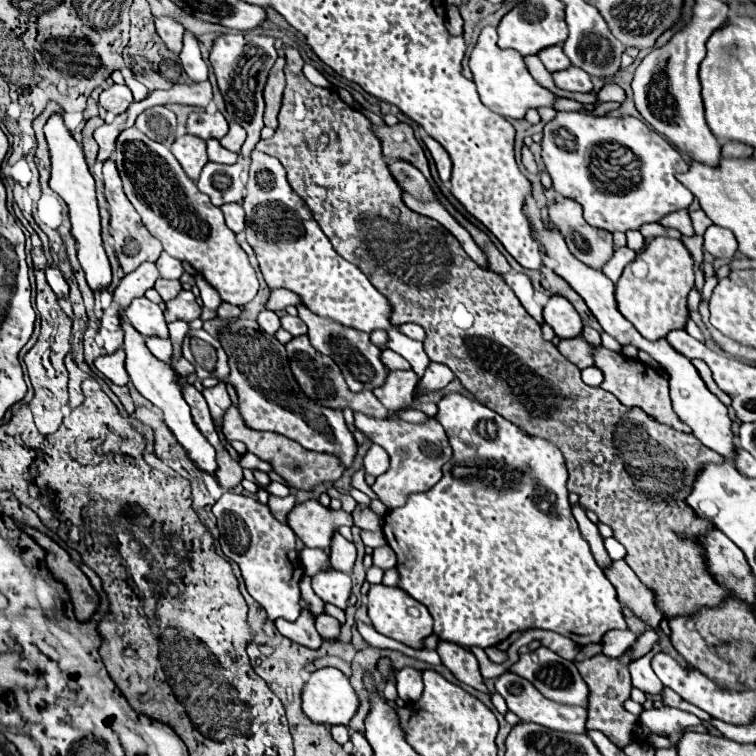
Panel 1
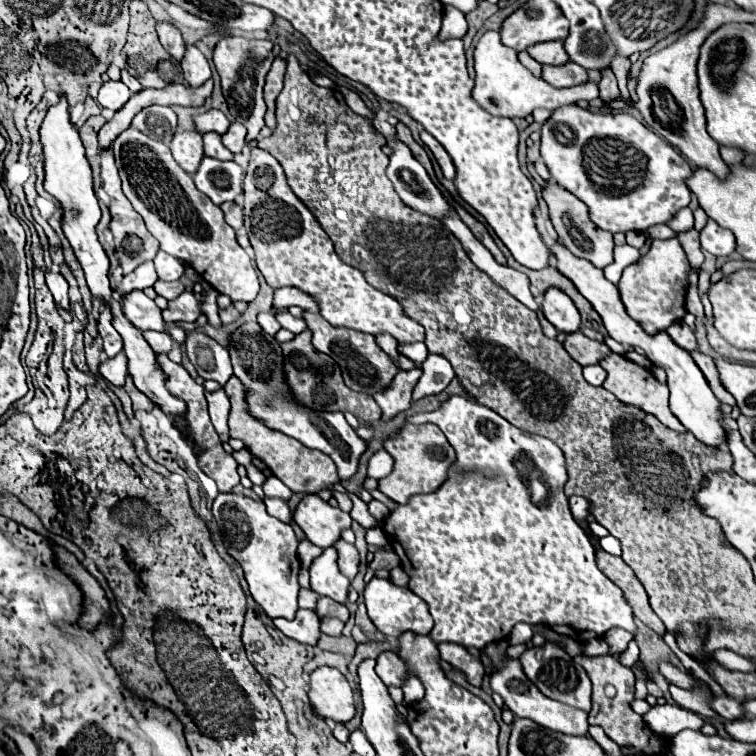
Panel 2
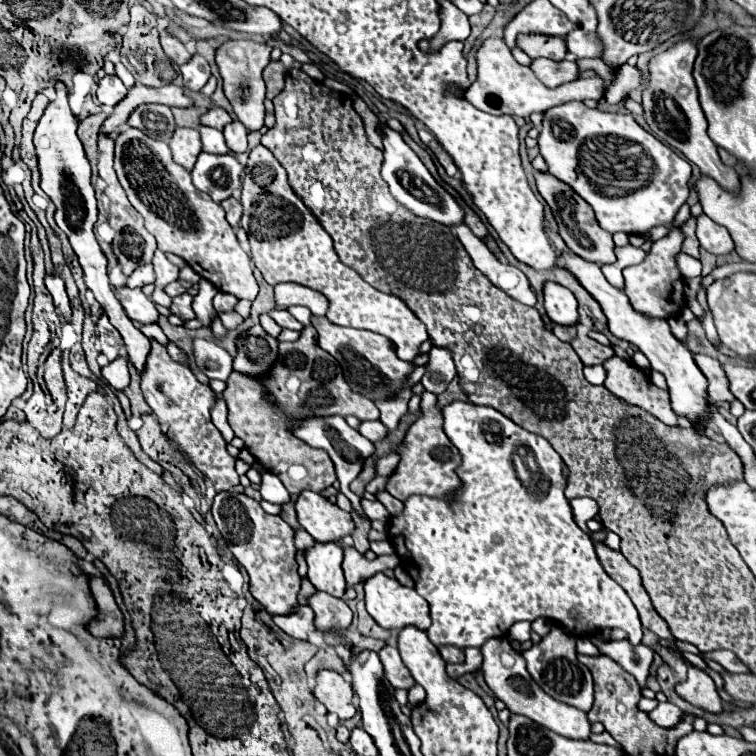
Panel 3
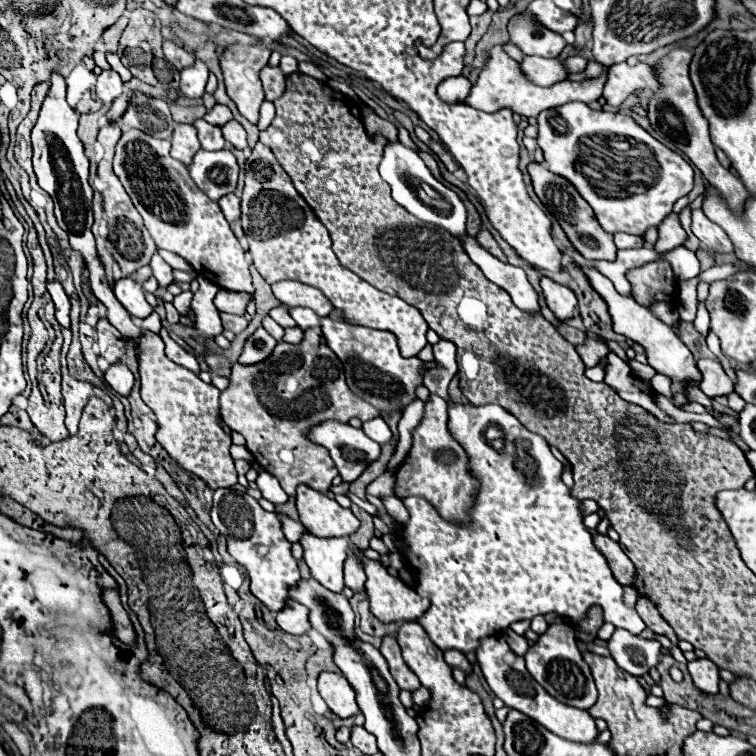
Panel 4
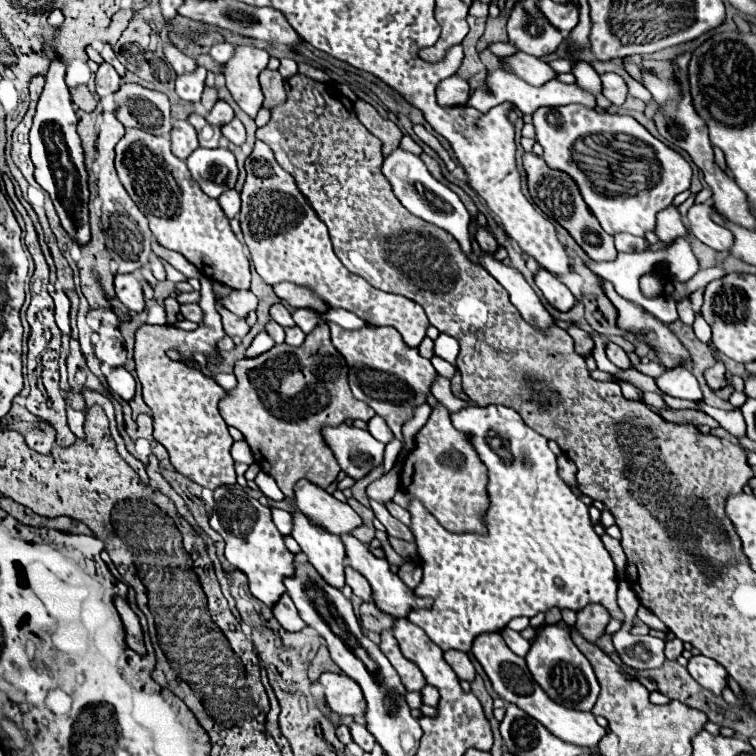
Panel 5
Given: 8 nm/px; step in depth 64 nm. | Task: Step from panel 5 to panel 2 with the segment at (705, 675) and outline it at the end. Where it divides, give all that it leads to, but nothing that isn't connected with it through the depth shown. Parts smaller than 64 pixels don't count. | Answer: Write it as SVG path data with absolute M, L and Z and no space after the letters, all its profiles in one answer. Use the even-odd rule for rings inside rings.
M670 686L670 696L672 700L680 706L680 708L686 708L686 710L692 710L700 716L706 716L706 718L714 718L714 710L706 704L706 700L710 700L710 694L706 690L696 690L696 692L688 692L688 690L682 690L682 688L676 688L676 686Z

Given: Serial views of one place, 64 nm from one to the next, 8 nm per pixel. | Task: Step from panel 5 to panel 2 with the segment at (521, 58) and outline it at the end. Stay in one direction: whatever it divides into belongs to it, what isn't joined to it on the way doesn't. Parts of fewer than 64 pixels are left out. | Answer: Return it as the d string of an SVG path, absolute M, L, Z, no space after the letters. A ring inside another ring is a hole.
M568 62L564 66L542 66L542 68L544 68L542 78L554 88L570 88L588 80L586 70L574 62Z

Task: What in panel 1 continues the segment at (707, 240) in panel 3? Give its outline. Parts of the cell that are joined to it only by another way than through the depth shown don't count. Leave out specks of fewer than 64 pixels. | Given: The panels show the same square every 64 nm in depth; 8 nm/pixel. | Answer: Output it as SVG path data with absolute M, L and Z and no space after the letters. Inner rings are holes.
M712 224L704 232L704 250L708 250L714 258L732 260L736 250L738 250L738 244L736 244L736 238L734 238L734 234L730 230Z

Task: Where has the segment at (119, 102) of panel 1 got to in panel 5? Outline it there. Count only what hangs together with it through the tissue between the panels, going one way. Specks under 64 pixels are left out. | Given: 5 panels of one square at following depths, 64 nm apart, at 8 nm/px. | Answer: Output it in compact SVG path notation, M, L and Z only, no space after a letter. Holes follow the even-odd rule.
M102 64L96 72L96 94L98 96L108 96L118 92L118 86L122 86L122 78L110 64Z

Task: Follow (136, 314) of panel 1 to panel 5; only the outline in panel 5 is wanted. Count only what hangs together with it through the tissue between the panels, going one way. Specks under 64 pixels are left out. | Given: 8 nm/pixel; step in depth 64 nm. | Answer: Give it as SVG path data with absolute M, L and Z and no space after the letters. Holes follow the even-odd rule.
M118 274L114 278L116 298L130 310L130 312L144 312L144 294L140 282L132 274Z

